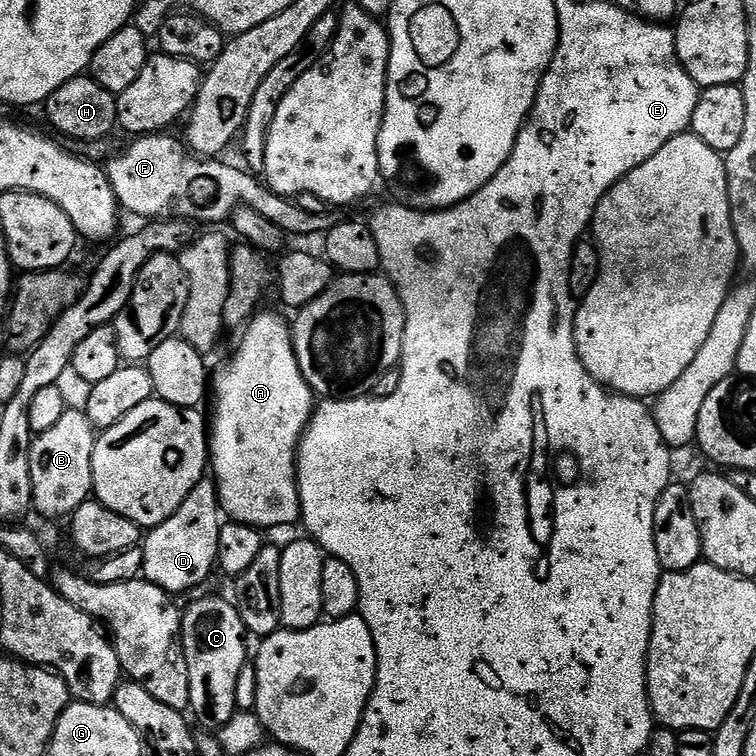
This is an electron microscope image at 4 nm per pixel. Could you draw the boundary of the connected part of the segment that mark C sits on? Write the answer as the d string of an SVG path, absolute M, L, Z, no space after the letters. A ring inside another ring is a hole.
M204 596L196 600L187 609L183 609L180 617L180 645L184 651L184 661L190 674L190 702L188 707L191 715L196 715L196 720L204 728L218 730L230 722L238 711L234 698L237 689L238 674L246 667L250 660L248 644L244 641L246 629L242 618L238 614L235 603L231 599L223 600L220 596Z

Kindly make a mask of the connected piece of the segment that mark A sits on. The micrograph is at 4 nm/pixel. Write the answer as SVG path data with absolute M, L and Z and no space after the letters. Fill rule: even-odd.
M260 310L248 321L242 335L244 337L241 338L240 345L237 346L236 353L232 356L232 361L217 376L216 373L214 376L214 388L216 384L216 409L212 412L212 420L210 416L210 472L214 477L216 492L220 496L220 506L223 515L229 521L237 524L249 524L251 528L259 528L261 530L284 528L287 524L297 523L300 520L300 491L296 485L296 450L300 447L300 437L304 435L308 421L312 419L314 393L298 366L298 358L292 345L292 330L289 321L284 321L282 317L275 316L272 312Z

